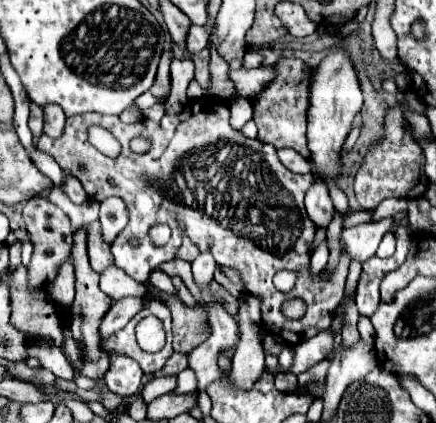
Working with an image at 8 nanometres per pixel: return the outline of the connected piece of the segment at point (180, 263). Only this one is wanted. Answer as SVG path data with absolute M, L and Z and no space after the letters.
M174 258L174 260L170 260L170 262L160 264L160 266L158 266L158 270L168 272L168 276L180 276L180 280L182 280L182 282L186 284L186 288L192 292L192 296L194 296L196 300L200 300L200 290L198 290L198 286L196 286L196 284L194 284L194 280L192 280L190 262L184 262L184 260Z

